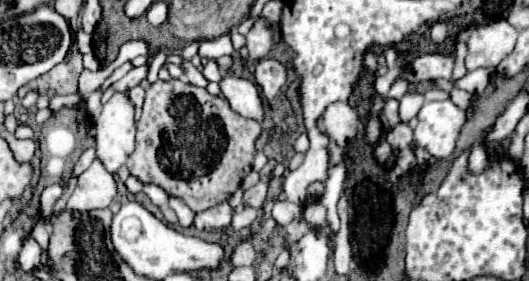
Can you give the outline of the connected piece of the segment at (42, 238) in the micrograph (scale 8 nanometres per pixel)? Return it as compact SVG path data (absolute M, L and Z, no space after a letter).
M38 220L35 224L31 232L31 237L33 237L42 249L47 252L50 235L42 220Z

